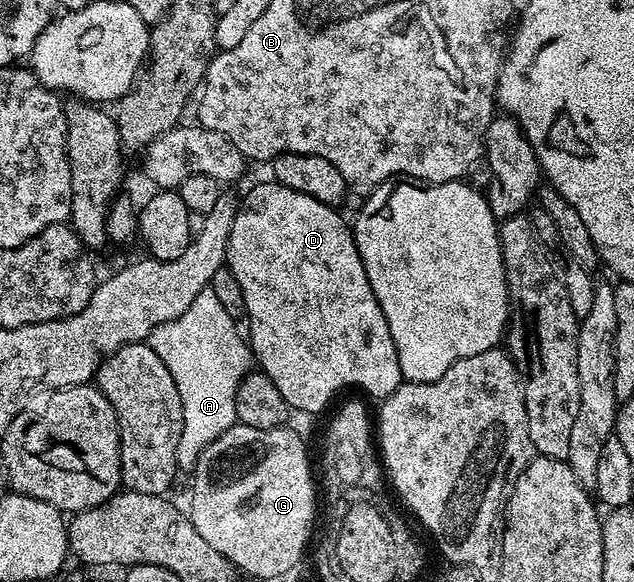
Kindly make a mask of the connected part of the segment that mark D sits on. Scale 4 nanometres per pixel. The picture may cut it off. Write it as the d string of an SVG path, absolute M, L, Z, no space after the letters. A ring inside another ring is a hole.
M275 181L260 183L248 191L248 196L237 206L234 217L234 229L230 229L228 242L228 258L226 265L238 277L238 285L242 285L244 294L244 313L248 331L246 339L252 349L259 370L278 385L278 393L288 402L289 408L296 411L320 411L343 387L361 387L363 394L377 395L383 401L390 393L400 388L402 376L398 365L398 353L394 349L394 337L390 337L390 325L386 325L386 317L382 313L382 305L378 305L378 297L374 297L374 289L370 289L370 281L366 277L366 269L362 265L362 257L356 248L356 237L346 222L345 216L337 208L328 207L322 201L314 201L314 197L306 197L306 193L294 193L294 189L286 189L286 185Z

